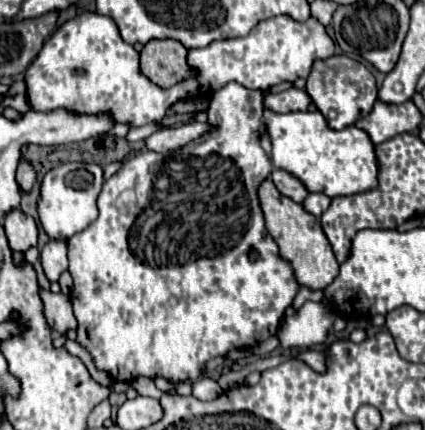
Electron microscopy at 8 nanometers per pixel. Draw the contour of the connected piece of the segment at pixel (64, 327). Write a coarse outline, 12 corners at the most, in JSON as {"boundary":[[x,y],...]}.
{"boundary":[[41,289],[47,323],[67,333],[77,327],[71,301]]}

